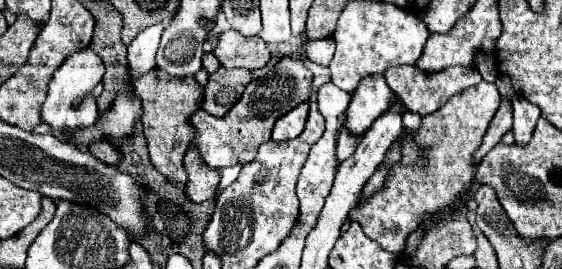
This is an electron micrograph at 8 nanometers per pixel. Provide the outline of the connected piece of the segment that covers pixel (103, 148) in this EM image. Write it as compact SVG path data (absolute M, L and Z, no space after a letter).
M95 141L89 145L89 151L105 164L115 165L120 160L120 153L107 141Z

